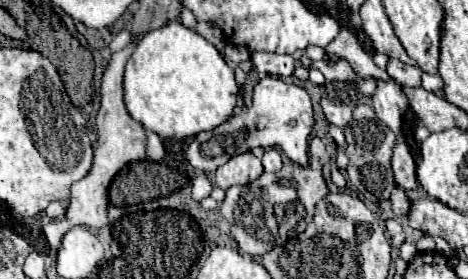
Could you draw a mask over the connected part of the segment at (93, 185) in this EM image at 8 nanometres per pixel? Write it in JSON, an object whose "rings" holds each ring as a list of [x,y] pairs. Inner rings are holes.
{"rings":[[[131,42],[127,48],[119,50],[113,54],[113,58],[109,60],[109,66],[103,74],[103,84],[101,84],[101,108],[99,108],[99,114],[97,114],[97,148],[95,148],[95,160],[93,160],[93,166],[89,170],[89,174],[75,182],[73,188],[71,188],[71,202],[69,202],[69,208],[67,208],[67,214],[63,220],[55,220],[53,224],[51,222],[45,222],[43,224],[43,232],[49,240],[49,246],[51,246],[51,252],[49,256],[52,260],[56,259],[57,248],[59,248],[59,242],[63,238],[65,232],[69,232],[73,226],[87,226],[87,228],[103,228],[107,226],[107,206],[109,206],[109,184],[113,180],[113,176],[129,162],[133,160],[145,160],[145,142],[147,142],[147,136],[145,136],[145,128],[135,122],[127,108],[125,108],[125,102],[123,102],[123,70],[125,70],[125,64],[127,60],[131,58],[133,50],[135,50],[135,42]]]}

